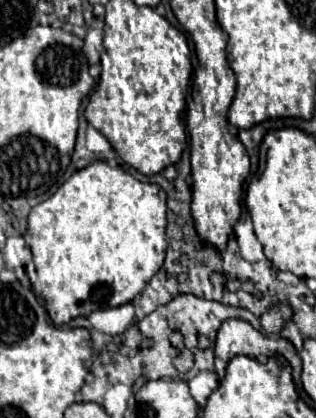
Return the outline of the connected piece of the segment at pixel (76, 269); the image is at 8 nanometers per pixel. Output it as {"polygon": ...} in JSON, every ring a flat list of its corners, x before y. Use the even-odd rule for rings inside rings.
{"polygon":[[96,160,88,168,74,172,56,194,32,208,24,238,32,252,32,260,26,266,32,290,44,300,52,322,62,326,72,318,88,316,94,310,132,302,160,270,168,246,166,192,156,184,136,180,122,168,112,168,106,162]]}

